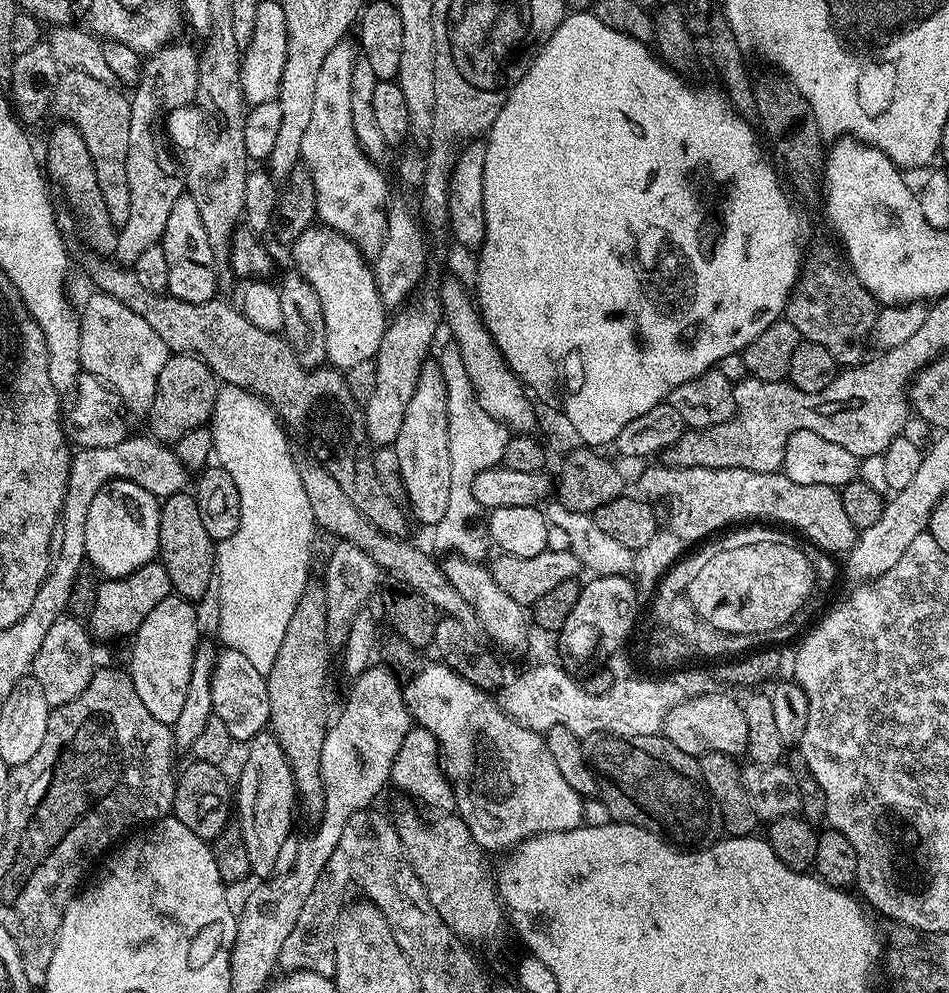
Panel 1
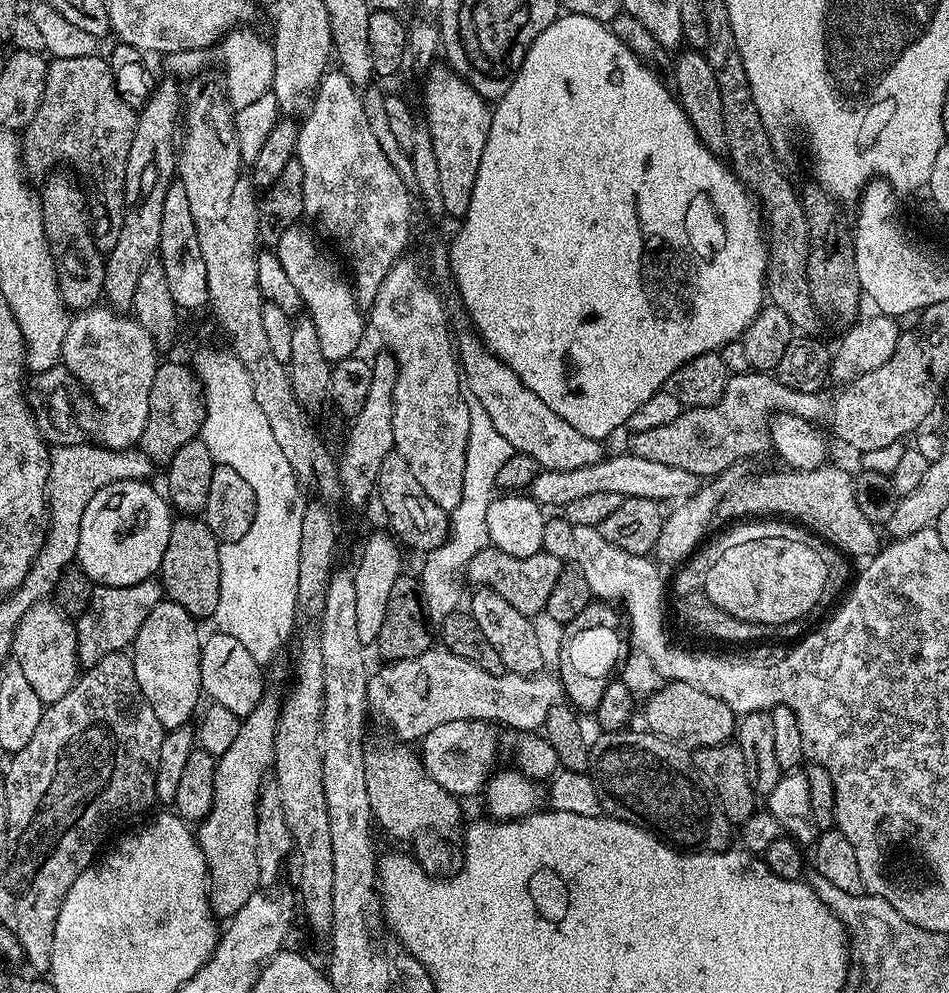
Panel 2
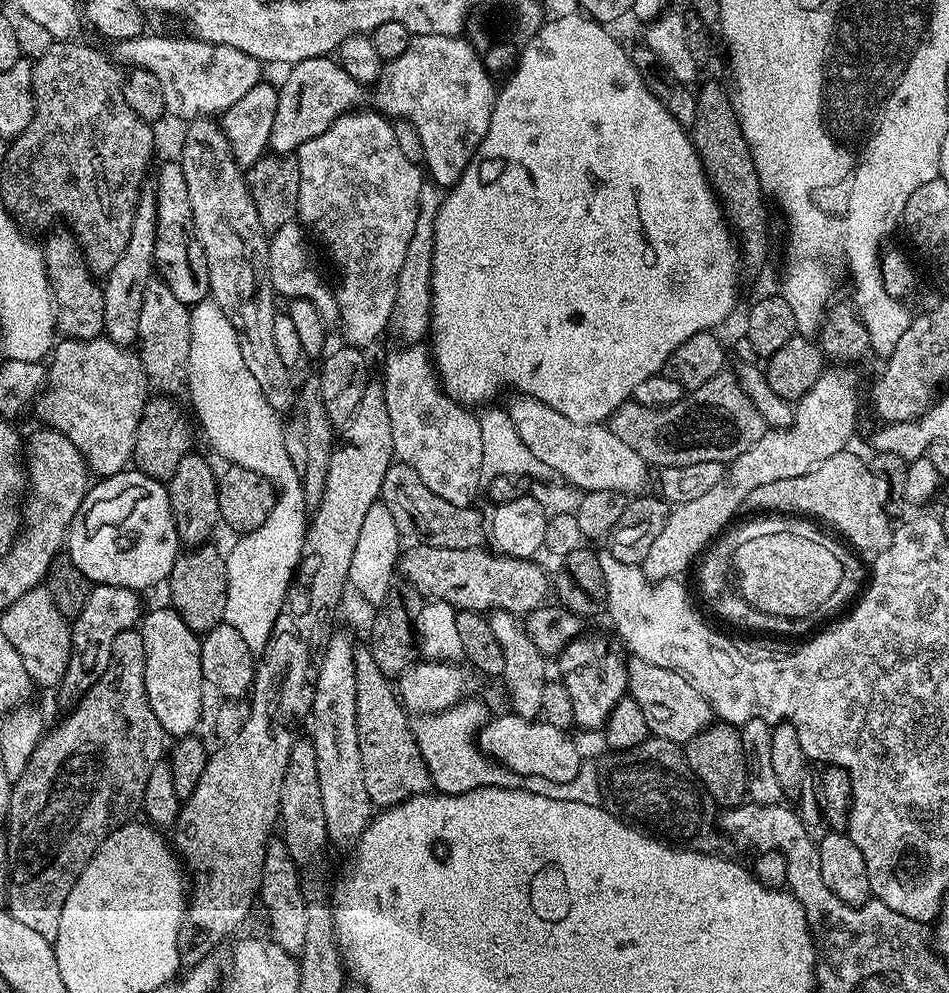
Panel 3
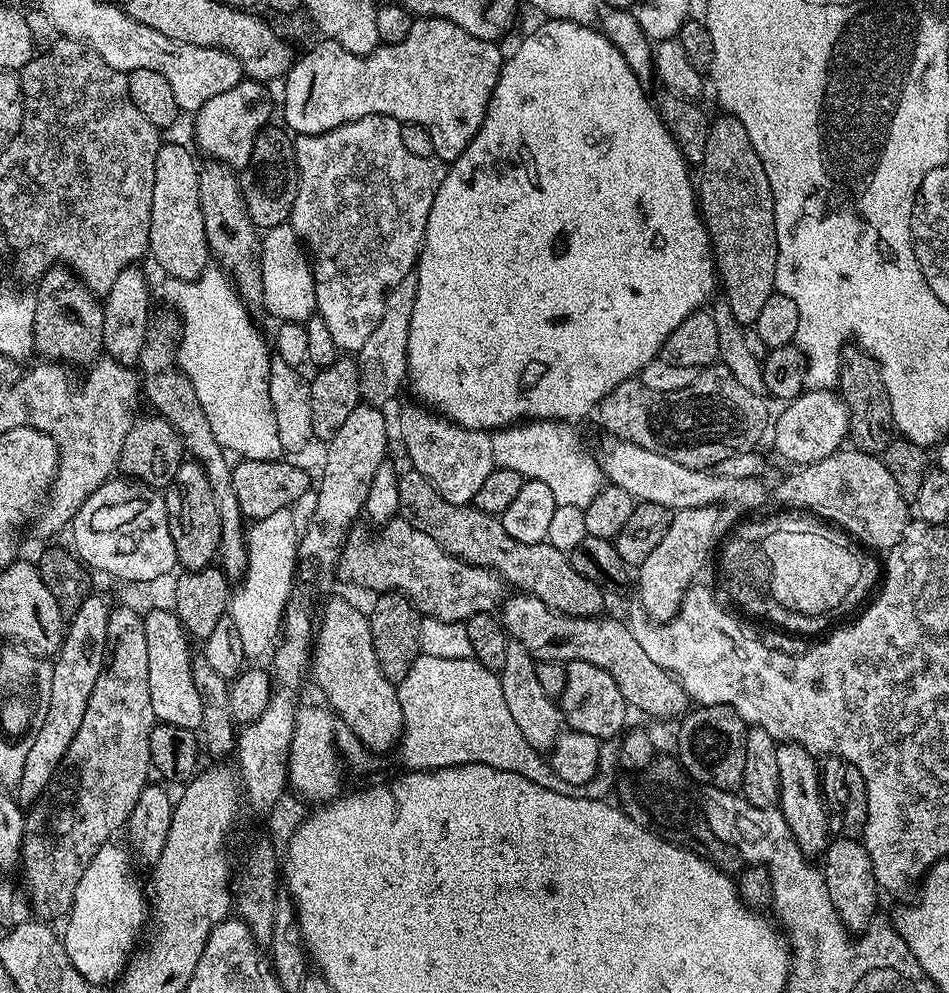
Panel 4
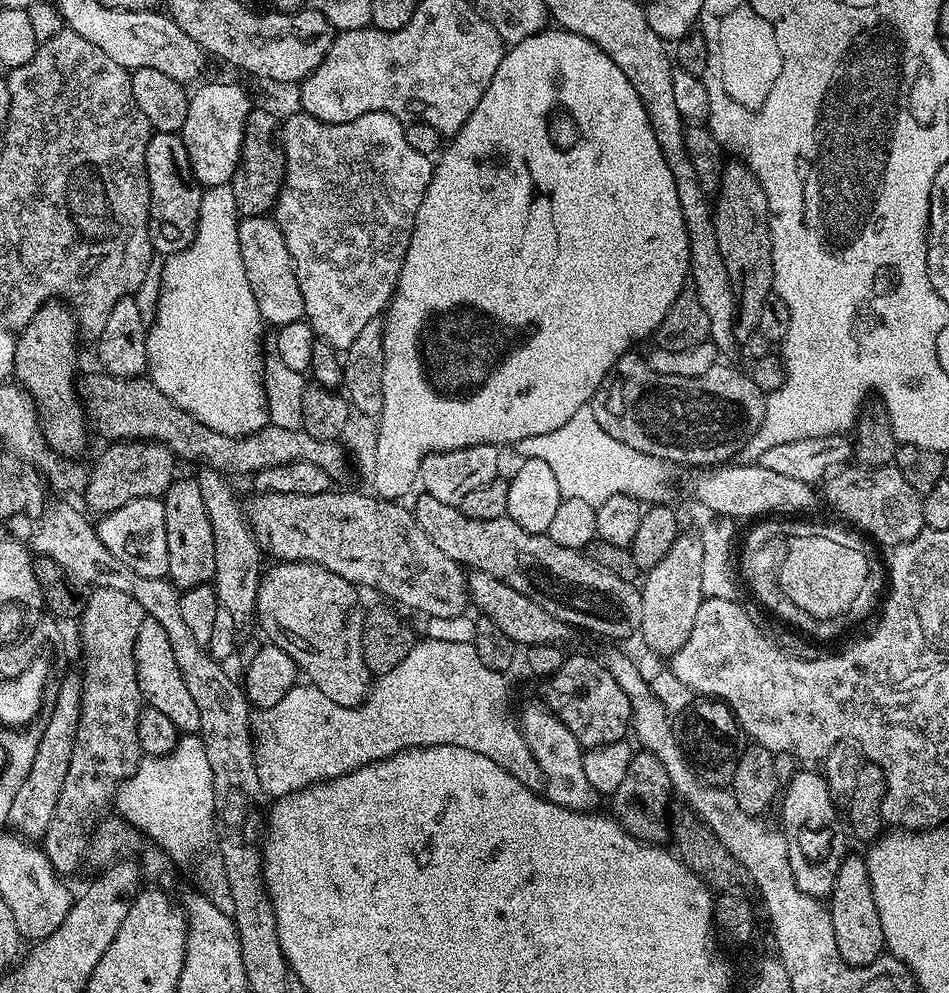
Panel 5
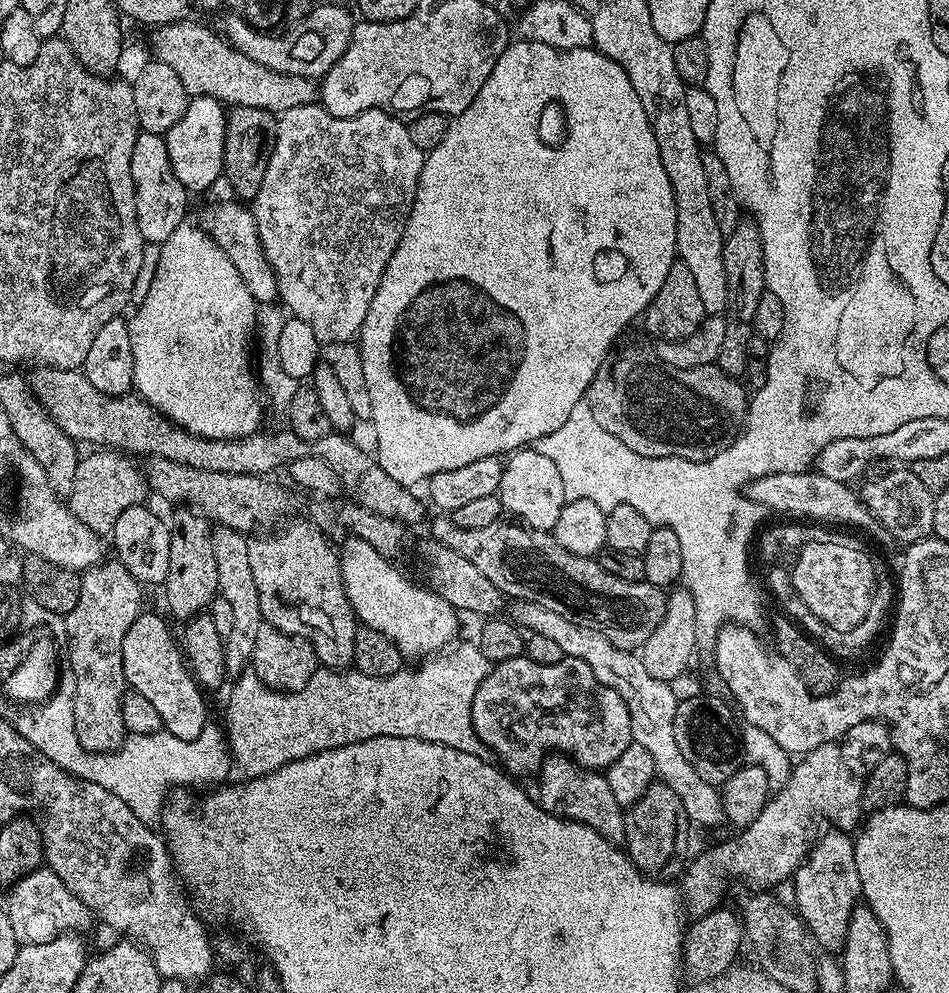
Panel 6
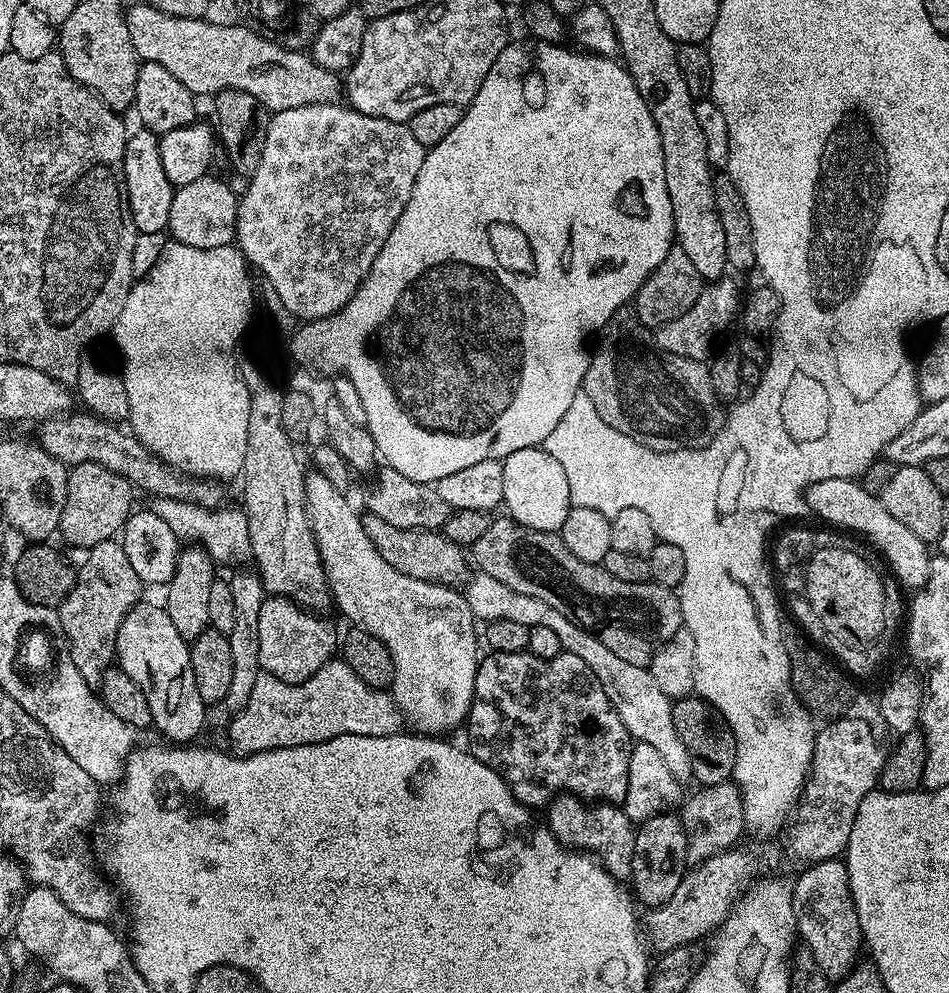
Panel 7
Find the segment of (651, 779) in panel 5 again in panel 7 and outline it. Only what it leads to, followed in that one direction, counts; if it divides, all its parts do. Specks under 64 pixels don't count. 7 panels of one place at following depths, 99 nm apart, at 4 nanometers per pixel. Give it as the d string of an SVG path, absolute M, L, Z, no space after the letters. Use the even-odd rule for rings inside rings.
M671 811L639 821L634 838L630 888L641 905L648 904L647 907L653 909L670 902L670 897L674 895L674 890L678 890L678 882L682 882L686 871L687 841L679 815Z

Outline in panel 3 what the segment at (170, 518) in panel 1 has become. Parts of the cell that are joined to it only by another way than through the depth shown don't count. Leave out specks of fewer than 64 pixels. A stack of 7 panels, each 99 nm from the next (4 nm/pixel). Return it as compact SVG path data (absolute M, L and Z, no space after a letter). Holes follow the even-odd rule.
M211 543L189 547L177 556L166 581L166 589L172 595L171 607L197 634L208 632L224 623L226 590L228 589L228 566L223 551L212 548Z

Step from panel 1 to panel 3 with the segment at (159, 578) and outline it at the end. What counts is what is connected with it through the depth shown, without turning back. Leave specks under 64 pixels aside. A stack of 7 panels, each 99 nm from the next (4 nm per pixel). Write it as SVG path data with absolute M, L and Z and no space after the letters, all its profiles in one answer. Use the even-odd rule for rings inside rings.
M109 584L95 585L86 598L86 606L82 606L82 614L71 621L72 645L70 646L70 662L66 662L66 674L60 679L58 693L64 700L75 702L85 696L102 678L106 666L112 657L114 638L118 634L135 629L142 616L140 608L141 593L135 588L110 586Z

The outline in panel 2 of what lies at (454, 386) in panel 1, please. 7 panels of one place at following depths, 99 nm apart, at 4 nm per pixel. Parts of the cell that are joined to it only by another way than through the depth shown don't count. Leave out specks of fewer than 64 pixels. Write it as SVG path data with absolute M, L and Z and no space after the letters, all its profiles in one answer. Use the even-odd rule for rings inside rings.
M480 404L470 407L470 434L466 438L466 470L462 474L462 502L450 514L448 540L442 542L433 552L423 557L424 569L418 572L420 592L423 594L424 608L429 619L436 624L459 609L462 598L462 582L469 562L482 549L489 547L488 531L484 521L486 501L496 488L498 470L513 454L510 442L502 438L493 422Z

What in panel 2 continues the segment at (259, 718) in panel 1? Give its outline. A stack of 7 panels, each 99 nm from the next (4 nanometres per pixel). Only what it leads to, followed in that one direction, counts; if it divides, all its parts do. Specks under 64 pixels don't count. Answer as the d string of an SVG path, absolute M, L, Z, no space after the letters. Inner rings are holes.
M219 630L213 633L213 636L205 635L200 646L203 695L213 704L226 706L230 714L241 718L249 716L266 691L265 669L258 662L254 662L254 657L242 647L238 638L230 638L230 634Z

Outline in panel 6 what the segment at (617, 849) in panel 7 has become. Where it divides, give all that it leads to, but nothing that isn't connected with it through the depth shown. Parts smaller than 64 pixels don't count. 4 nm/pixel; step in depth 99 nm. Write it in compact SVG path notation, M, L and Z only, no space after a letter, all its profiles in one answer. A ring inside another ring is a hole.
M548 754L540 761L538 777L540 776L540 796L538 803L542 810L564 820L577 820L580 824L590 826L602 838L613 842L624 839L625 809L614 798L608 779L599 771L581 768L576 761L563 754Z

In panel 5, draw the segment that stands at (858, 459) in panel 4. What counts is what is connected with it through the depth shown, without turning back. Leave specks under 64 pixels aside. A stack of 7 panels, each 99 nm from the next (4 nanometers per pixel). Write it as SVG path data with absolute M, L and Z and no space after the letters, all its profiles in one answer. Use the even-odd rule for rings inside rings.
M845 466L833 472L826 481L828 500L836 512L841 512L852 524L857 524L868 536L873 536L888 550L902 542L910 542L919 532L924 531L922 518L922 496L902 478L895 466L887 468L866 468Z

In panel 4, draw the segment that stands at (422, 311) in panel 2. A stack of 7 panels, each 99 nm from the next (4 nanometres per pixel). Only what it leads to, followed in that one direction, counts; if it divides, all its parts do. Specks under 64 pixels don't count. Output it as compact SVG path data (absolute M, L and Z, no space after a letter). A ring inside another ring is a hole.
M423 406L415 407L406 409L400 416L400 436L412 463L409 465L422 474L422 478L426 478L426 482L446 498L446 502L471 505L474 494L478 494L482 482L490 478L496 467L491 435L458 426Z

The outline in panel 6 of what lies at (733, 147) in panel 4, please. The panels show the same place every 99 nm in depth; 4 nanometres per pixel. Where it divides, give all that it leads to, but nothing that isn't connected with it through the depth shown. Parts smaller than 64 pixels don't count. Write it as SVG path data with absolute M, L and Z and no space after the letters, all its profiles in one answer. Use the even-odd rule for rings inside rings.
M741 219L740 223L734 226L734 230L725 235L722 262L726 266L728 307L726 309L726 335L716 363L728 376L740 378L748 371L750 359L748 343L754 340L750 321L754 318L754 310L758 310L758 298L762 298L762 294L766 291L762 238L758 226L751 219Z

